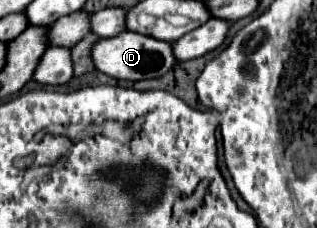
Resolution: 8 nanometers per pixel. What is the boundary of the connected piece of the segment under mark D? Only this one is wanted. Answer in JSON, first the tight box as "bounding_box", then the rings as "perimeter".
{"bounding_box":[93,31,179,81],"perimeter":[[[123,31],[117,37],[109,37],[109,39],[99,39],[93,45],[93,61],[101,73],[127,81],[161,77],[179,63],[177,57],[173,55],[173,45],[169,41],[159,41],[149,35],[141,35],[133,31]]]}

